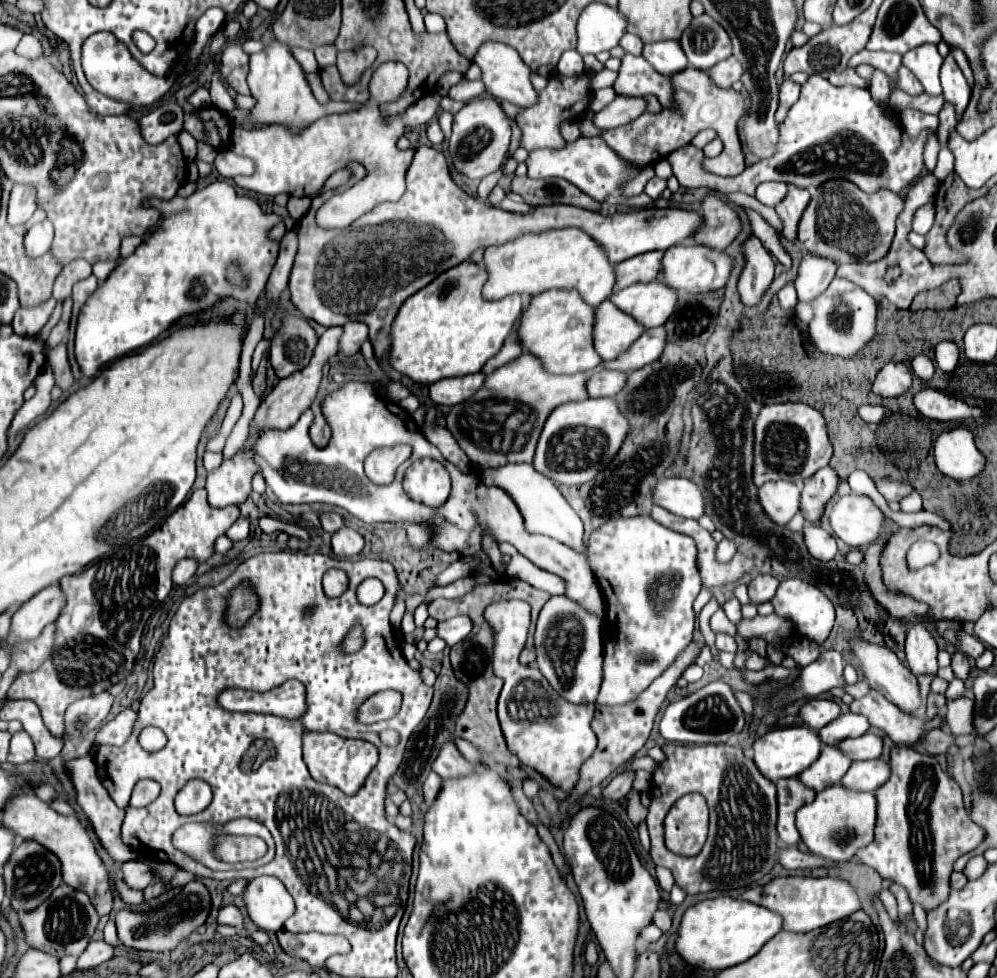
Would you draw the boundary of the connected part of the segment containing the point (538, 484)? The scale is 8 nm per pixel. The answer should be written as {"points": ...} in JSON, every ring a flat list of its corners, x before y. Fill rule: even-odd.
{"points":[[506,464,500,468,488,468,484,470,484,484,502,488,508,496,512,496,514,504,518,504,520,514,524,516,524,528,530,534,544,534,550,536,582,554,586,554,586,544,582,540,584,528,578,514,570,508,566,498,560,494,560,490,554,486,552,480,542,476,532,468,532,464]]}

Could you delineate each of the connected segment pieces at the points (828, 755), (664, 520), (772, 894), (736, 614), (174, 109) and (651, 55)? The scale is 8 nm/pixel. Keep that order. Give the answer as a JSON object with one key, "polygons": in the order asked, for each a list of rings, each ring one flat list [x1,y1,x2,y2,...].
{"polygons":[[[824,746,816,764,812,764,812,768,806,768,798,776,798,780,804,786,820,792,820,790,840,782,840,776,846,774,850,764,852,764,850,758,844,756,836,746]],[[654,506,650,516,658,522,664,524,666,528,672,528,674,532,680,534,688,534,690,538,694,538,696,546,698,546,698,570,700,570,700,578,702,578,702,586,706,588,714,588,714,586,726,586,726,584,734,584,740,582,740,578,748,572,754,574,754,564,752,560,748,560,742,554,736,554,732,562,728,564,720,564,716,562,716,542,712,540,710,532,704,530,696,520,682,520,678,516,674,516,672,512]],[[800,876,774,878,766,886,756,886,746,890,742,894,742,900,760,904,782,916,784,930,788,932,810,932,860,910,860,900,852,890,852,886,838,878,800,878]],[[736,598,726,600,724,606,722,606,722,610,726,612,726,616,728,616,728,620,730,620,732,624,736,624,736,622,742,618,742,614,740,614,740,602,738,602]],[[162,104,138,120,144,140,148,144,160,144,170,134,178,132,182,128,182,122,184,112,178,104]],[[660,40,652,44,644,44,642,56,662,74,676,74,688,66,688,60,676,40]]]}

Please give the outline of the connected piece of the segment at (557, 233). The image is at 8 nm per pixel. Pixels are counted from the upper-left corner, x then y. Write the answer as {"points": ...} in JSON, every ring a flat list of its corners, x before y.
{"points":[[560,228,560,230,548,230,542,234,526,234,518,240,506,242,502,246,490,246,484,252,484,268,488,270,488,280,484,284,484,300,500,300,506,294,528,294,536,296,546,290,572,290,580,292,582,300,590,306,598,306,602,300,606,300,612,294,614,286,614,268,608,262,604,250,582,230,578,228]]}

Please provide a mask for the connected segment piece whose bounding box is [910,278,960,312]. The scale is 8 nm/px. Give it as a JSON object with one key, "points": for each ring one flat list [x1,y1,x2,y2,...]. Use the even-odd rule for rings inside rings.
{"points":[[952,278,952,280,948,280,948,284,942,284,940,288,932,290,932,292,920,292,920,296,914,298,910,310,912,312,926,310,926,308,950,310,950,308,954,308,958,294,960,294,960,280]]}

